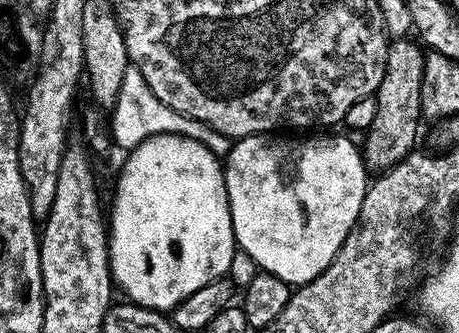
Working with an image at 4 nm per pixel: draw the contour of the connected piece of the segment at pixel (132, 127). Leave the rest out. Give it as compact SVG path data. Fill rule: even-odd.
M130 66L124 71L123 83L120 85L116 101L111 108L111 125L109 135L114 146L130 151L139 146L143 141L157 135L181 135L192 138L202 143L210 154L223 159L229 154L231 141L225 135L219 135L209 128L197 124L189 118L183 117L163 105L145 82L141 79L137 67Z

